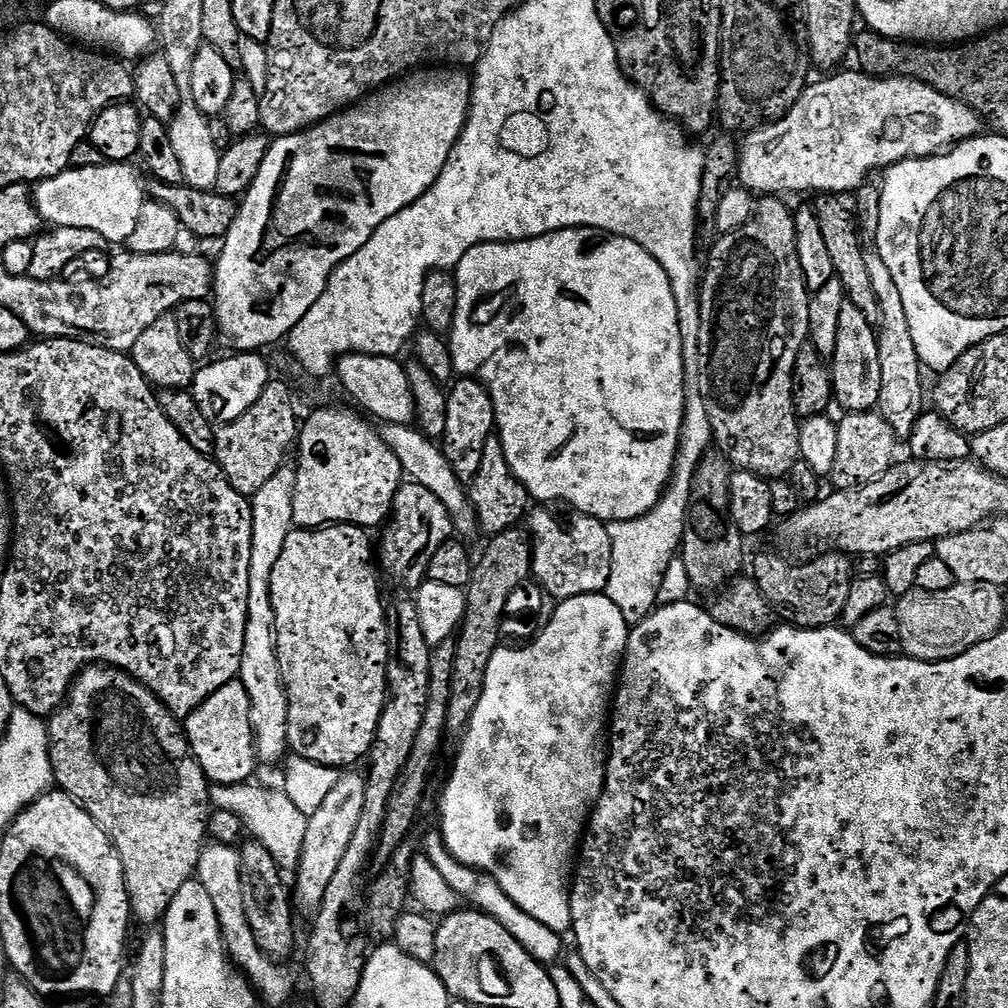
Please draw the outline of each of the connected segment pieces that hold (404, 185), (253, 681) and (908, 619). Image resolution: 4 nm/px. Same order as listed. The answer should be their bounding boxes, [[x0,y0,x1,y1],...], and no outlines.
[[237,66,472,256],[239,559,290,765],[895,582,1004,660]]

